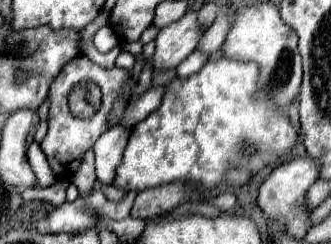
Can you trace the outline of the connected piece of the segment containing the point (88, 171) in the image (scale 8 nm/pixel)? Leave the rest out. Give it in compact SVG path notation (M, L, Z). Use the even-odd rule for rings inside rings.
M94 149L88 151L88 155L84 157L84 163L78 167L78 171L74 173L72 183L78 187L80 197L90 197L94 191L94 183L96 183L95 174L95 156Z

